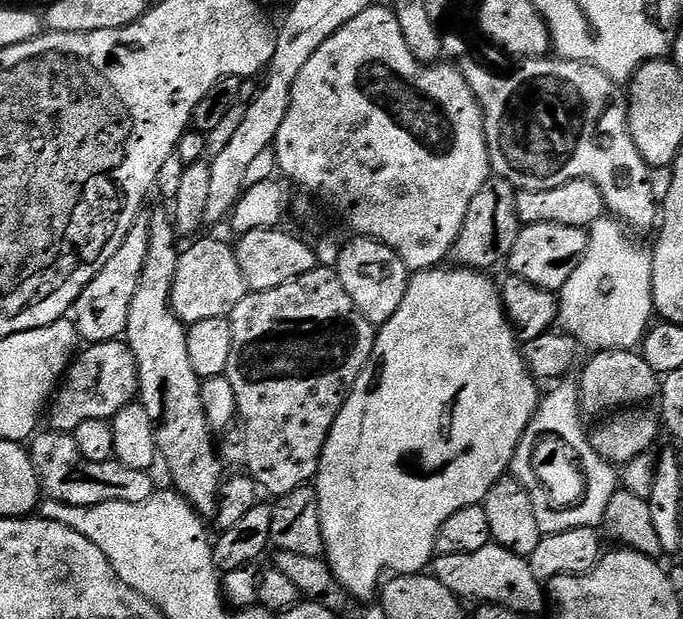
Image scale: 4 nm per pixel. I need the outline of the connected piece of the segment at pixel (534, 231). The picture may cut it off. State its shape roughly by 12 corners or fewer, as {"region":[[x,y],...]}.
{"region":[[521,227],[509,273],[554,293],[588,249],[583,228]]}

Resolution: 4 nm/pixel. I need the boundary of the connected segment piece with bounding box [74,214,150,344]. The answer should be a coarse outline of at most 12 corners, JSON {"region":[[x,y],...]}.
{"region":[[137,216],[74,305],[81,341],[124,336],[150,250]]}

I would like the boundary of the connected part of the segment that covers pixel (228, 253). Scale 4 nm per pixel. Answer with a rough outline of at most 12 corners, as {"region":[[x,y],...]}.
{"region":[[196,238],[178,258],[185,326],[231,317],[249,294],[231,243]]}

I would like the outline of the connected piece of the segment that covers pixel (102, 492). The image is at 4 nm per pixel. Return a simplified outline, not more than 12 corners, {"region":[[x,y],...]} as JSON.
{"region":[[37,431],[43,491],[63,504],[146,502],[153,477],[86,462],[75,435]]}

